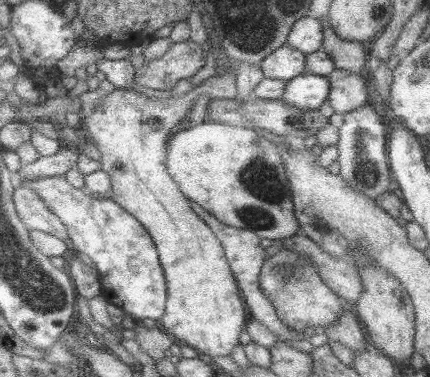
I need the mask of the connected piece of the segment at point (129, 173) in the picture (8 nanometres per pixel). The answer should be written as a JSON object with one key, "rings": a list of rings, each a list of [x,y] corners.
{"rings":[[[229,70],[223,74],[217,73],[207,80],[203,81],[199,86],[191,89],[189,93],[185,93],[185,95],[179,96],[171,96],[169,98],[159,99],[159,97],[149,97],[145,95],[143,92],[135,91],[133,89],[121,89],[115,87],[115,89],[107,94],[104,98],[102,98],[93,109],[93,112],[84,117],[84,124],[88,132],[90,133],[91,140],[97,145],[98,151],[100,153],[100,161],[102,165],[102,169],[105,169],[106,172],[111,176],[113,182],[113,191],[111,191],[111,195],[109,197],[104,197],[103,195],[99,195],[99,197],[103,198],[111,198],[115,200],[119,205],[122,205],[131,215],[134,215],[145,228],[149,230],[151,236],[153,236],[153,240],[155,241],[156,247],[158,248],[161,264],[163,265],[167,282],[168,282],[168,303],[167,310],[165,316],[159,323],[159,325],[167,330],[169,334],[172,334],[175,338],[179,338],[185,341],[190,347],[196,349],[197,352],[200,353],[200,356],[210,360],[210,357],[230,357],[231,353],[233,353],[233,347],[237,347],[239,343],[241,343],[241,331],[246,330],[245,323],[249,321],[249,308],[247,307],[246,299],[243,297],[243,292],[240,289],[238,279],[235,278],[234,271],[230,267],[230,263],[226,257],[226,250],[222,247],[222,242],[219,240],[218,235],[215,233],[211,226],[201,215],[197,215],[197,211],[193,211],[191,209],[191,200],[185,193],[181,187],[179,187],[179,183],[175,181],[173,175],[171,175],[170,170],[167,167],[167,157],[169,153],[169,140],[173,136],[172,132],[174,131],[173,127],[177,127],[179,123],[182,122],[182,119],[186,117],[187,111],[191,111],[193,105],[197,101],[197,97],[199,95],[207,95],[210,99],[233,99],[237,98],[237,72]]]}

